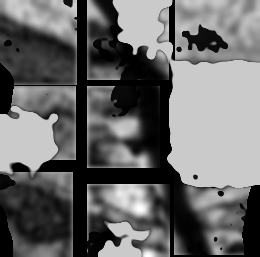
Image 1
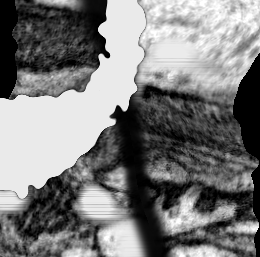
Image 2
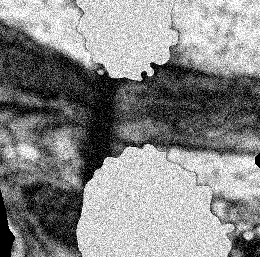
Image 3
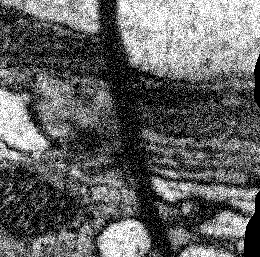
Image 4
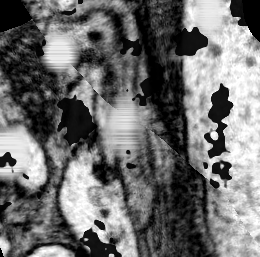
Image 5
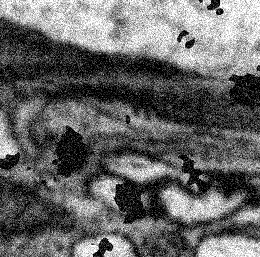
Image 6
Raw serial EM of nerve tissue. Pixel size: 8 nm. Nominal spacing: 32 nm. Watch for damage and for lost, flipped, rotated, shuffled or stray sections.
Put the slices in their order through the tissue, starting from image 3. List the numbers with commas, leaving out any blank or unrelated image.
3, 5, 1, 2, 6, 4

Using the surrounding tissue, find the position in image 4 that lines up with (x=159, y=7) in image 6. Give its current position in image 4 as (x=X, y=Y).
(x=128, y=20)

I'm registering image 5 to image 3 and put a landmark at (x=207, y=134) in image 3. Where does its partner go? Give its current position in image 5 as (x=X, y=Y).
(x=153, y=254)

